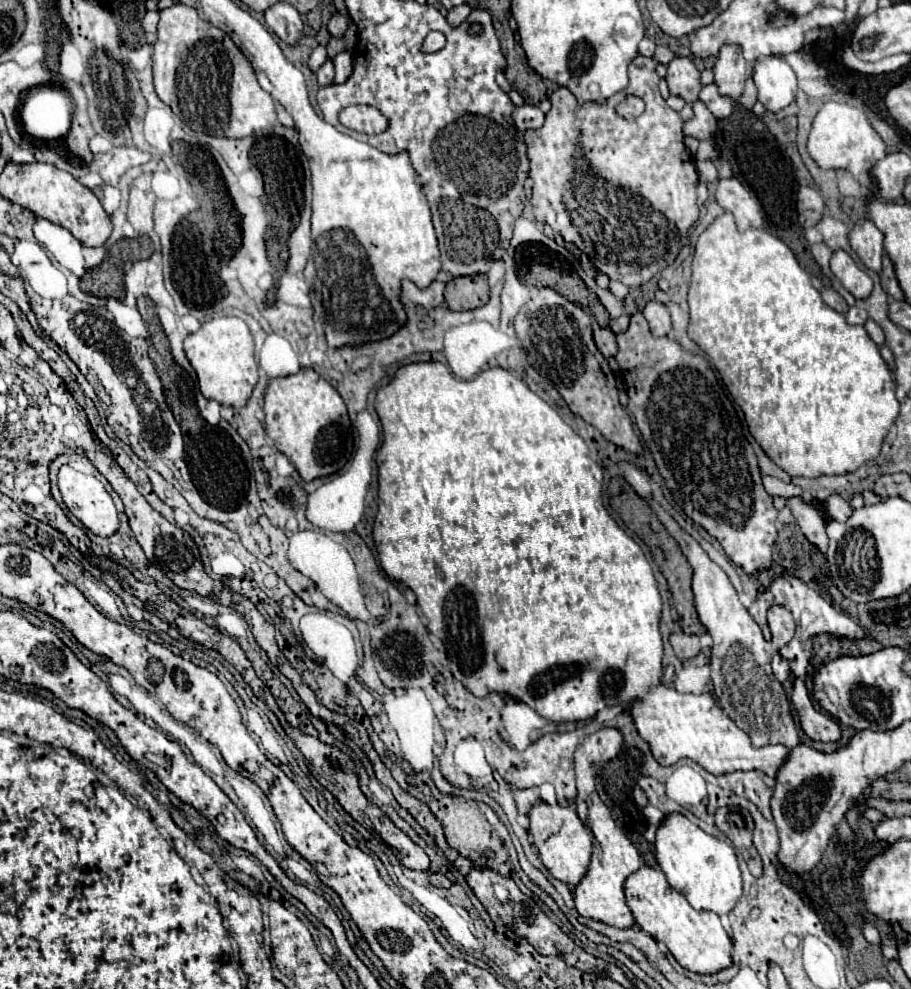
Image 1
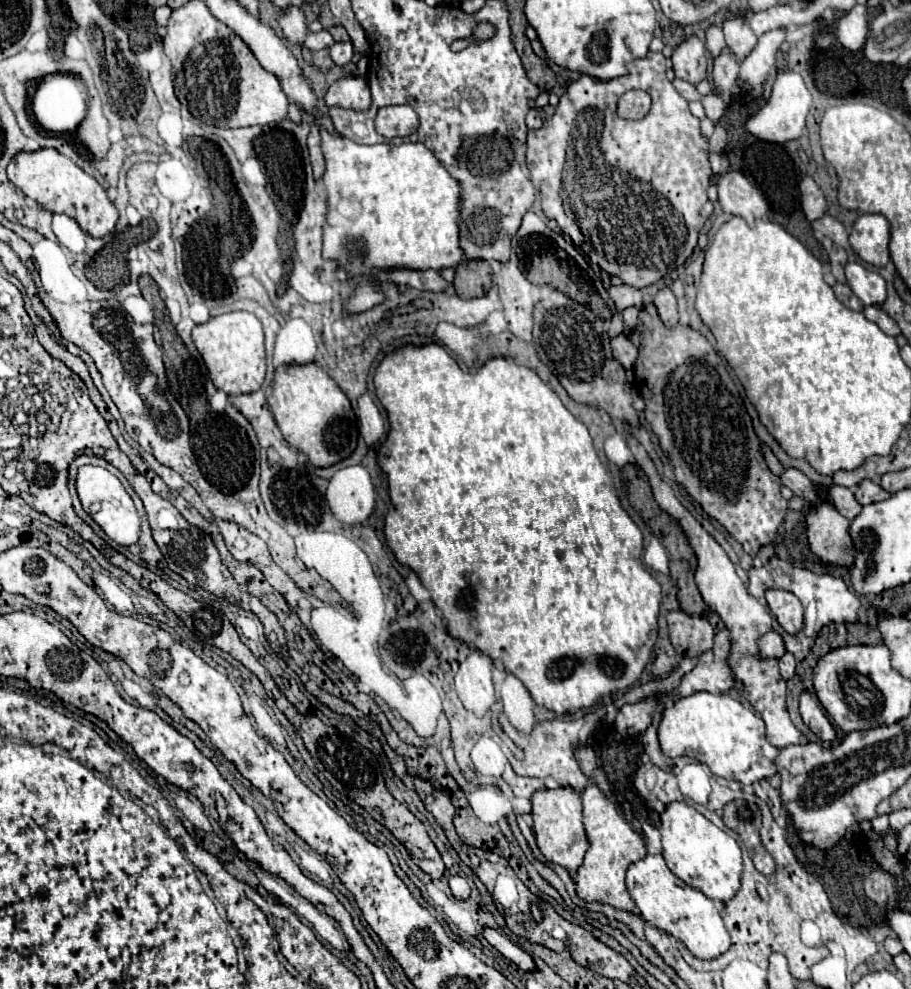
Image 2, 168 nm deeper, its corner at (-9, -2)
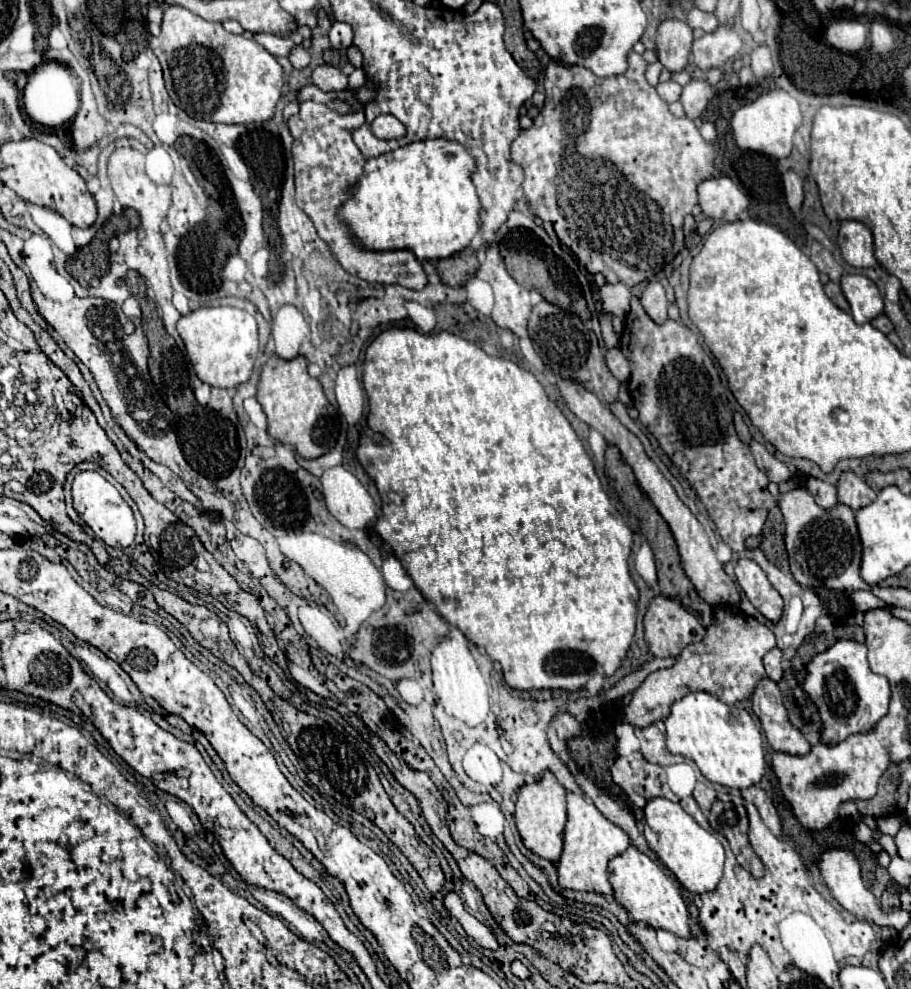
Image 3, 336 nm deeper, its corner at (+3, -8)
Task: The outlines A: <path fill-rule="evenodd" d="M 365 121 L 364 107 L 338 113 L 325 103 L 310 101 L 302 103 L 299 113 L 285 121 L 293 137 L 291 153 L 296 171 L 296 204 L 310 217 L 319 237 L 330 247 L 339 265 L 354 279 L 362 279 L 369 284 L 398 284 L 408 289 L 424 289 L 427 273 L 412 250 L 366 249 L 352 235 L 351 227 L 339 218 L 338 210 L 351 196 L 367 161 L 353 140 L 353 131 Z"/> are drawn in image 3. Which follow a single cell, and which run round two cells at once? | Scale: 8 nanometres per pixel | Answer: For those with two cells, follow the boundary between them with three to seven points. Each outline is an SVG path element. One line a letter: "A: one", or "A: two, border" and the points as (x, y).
A: one

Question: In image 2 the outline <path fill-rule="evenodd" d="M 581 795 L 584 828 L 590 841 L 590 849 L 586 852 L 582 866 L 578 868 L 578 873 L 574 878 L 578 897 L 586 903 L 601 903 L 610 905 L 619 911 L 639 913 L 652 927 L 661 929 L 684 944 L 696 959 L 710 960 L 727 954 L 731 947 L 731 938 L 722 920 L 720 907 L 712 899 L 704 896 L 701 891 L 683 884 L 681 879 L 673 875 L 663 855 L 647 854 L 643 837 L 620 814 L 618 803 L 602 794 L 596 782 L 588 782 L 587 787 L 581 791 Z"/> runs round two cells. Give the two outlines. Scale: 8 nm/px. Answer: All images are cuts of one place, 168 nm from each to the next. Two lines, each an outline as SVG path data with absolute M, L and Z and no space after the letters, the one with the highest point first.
M588 782L581 795L584 828L590 841L590 849L586 852L582 866L578 868L574 878L576 893L586 903L601 903L619 911L638 913L625 880L630 864L642 861L646 857L646 843L640 833L620 814L618 803L603 795L596 782Z
M646 854L642 861L630 864L625 885L641 917L652 927L672 935L686 946L696 959L716 959L727 954L731 938L722 920L720 907L701 891L683 884L668 869L663 855Z

